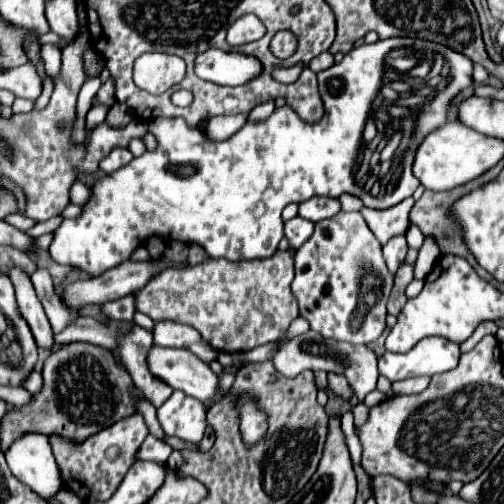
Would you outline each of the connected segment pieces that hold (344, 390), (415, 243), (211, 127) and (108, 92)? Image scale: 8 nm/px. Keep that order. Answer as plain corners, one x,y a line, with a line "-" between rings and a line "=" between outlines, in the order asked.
329,372
329,374
327,374
327,380
329,380
329,390
331,390
335,396
343,398
345,402
349,402
349,400
355,396
349,380
347,380
343,374
333,374
333,372
=
411,224
411,228
407,230
405,238
407,238
407,242
409,242
409,246
411,246
411,248
421,250
421,246
423,246
423,232
421,232
415,224
=
243,114
213,116
213,118
207,122
203,134
205,134
209,140
221,142
221,140
227,140
231,134
235,134
235,132
245,124
245,120
247,120
247,116
243,116
=
109,78
97,92
97,100
105,106
113,106
115,104
115,80

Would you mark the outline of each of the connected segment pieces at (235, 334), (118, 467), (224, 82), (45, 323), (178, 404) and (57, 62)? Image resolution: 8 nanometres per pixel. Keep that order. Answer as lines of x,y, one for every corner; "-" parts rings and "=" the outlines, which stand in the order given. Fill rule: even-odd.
277,250
269,258
247,260
247,262
227,262
223,258
205,258
203,262
185,268
167,268
163,274
155,276
143,290
135,294
137,310
147,314
153,322
179,322
189,324
203,334
203,338
219,352
245,352
255,346
275,342
281,338
293,318
299,314
297,298
291,290
295,278
295,250
=
135,414
131,418
125,418
123,422
117,422
83,442
75,442
71,438
65,438
61,434
49,434
49,444
53,448
61,482
65,488
75,492
81,502
105,502
109,500
119,484
123,482
127,470
139,460
137,452
143,440
147,438
149,430
145,426
145,420
141,414
=
211,48
195,60
195,74
201,80
221,84
221,86
239,86
257,78
263,72
263,64
255,56
245,56
239,52
225,52
=
13,268
9,272
9,278
15,286
15,296
17,296
19,310
23,314
23,318
27,320
27,324
29,324
35,340
37,340
37,346
45,348
45,350
51,350
55,346
53,330
51,330
51,324
49,324
49,320
43,312
41,302
35,296
35,290
33,290
33,284
31,284
29,276
25,276
19,268
=
175,390
157,410
157,418
167,436
179,436
189,442
201,442
207,428
207,408
195,398
=
43,44
41,46
41,56
45,60
45,72
51,74
53,78
59,76
61,70
61,52
57,50
55,44

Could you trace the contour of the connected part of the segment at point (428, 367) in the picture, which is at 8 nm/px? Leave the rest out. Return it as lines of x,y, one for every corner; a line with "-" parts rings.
429,336
405,354
385,352
379,358
379,374
391,382
413,376
433,376
455,368
459,354
459,344
441,336

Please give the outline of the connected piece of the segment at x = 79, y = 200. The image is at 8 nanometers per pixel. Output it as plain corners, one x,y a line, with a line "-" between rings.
77,182
77,184
73,186
73,190
71,190
71,202
73,202
73,204
87,204
87,202
91,200
91,196
93,196
91,186
87,186
87,184
83,184
83,182

